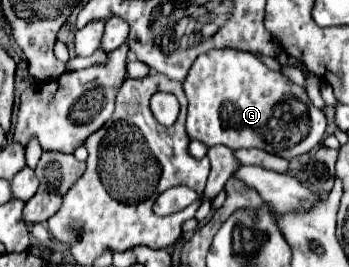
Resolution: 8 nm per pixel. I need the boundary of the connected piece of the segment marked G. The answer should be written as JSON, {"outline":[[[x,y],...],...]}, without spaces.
{"outline":[[[210,49],[194,61],[182,87],[188,99],[186,133],[208,147],[226,145],[232,151],[256,147],[292,159],[312,151],[326,131],[326,117],[312,105],[306,89],[302,89],[302,97],[296,97],[300,87],[280,71],[270,71],[254,53]]]}

